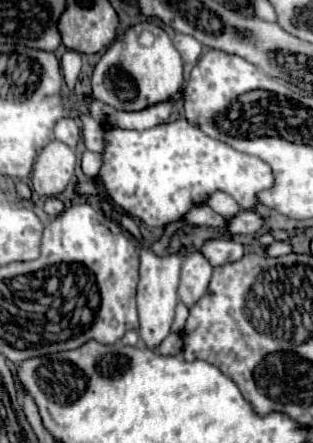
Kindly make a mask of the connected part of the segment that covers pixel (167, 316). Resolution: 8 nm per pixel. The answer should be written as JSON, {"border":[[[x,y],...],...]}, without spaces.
{"border":[[[148,245],[140,251],[140,283],[138,283],[138,317],[140,317],[140,329],[138,335],[144,341],[148,349],[156,349],[166,335],[170,333],[170,325],[174,319],[174,307],[178,303],[178,279],[180,279],[180,265],[186,257],[184,249],[178,255],[166,255],[158,257],[152,251],[148,251]]]}

